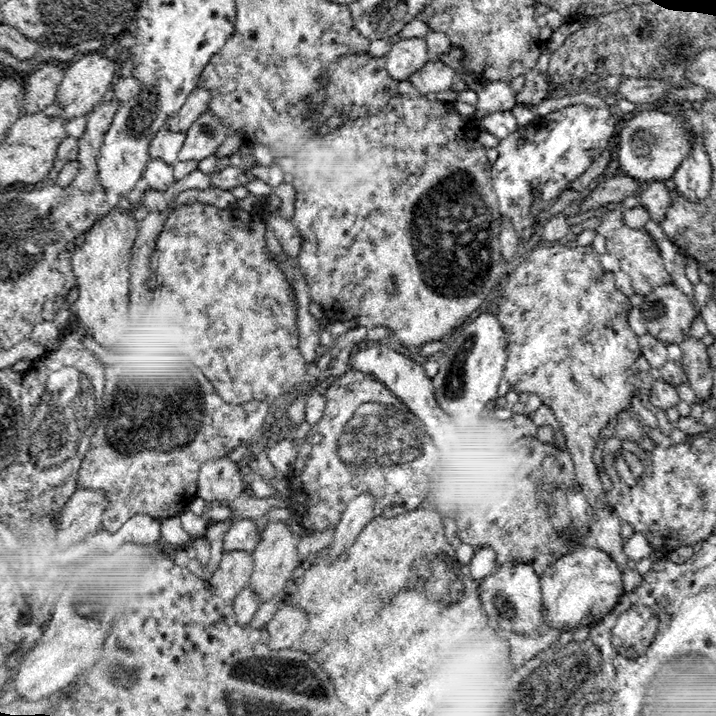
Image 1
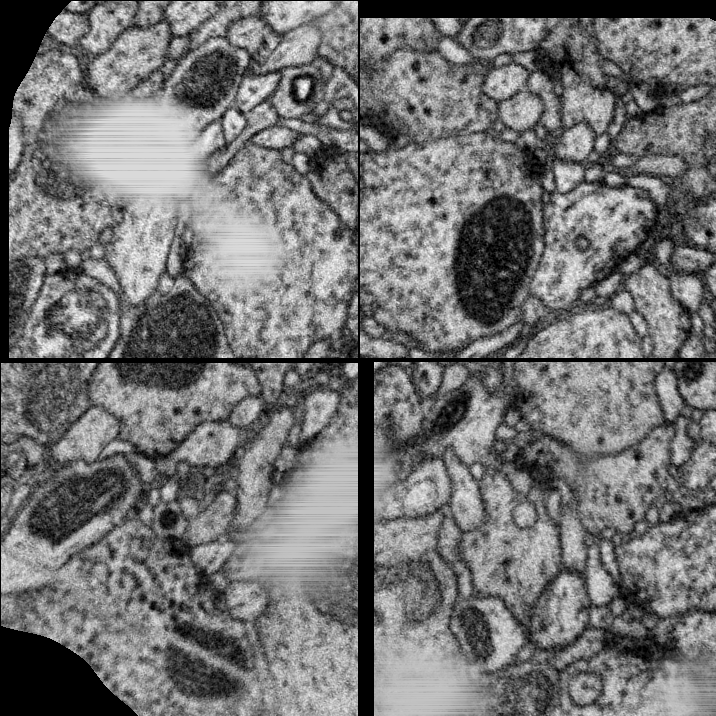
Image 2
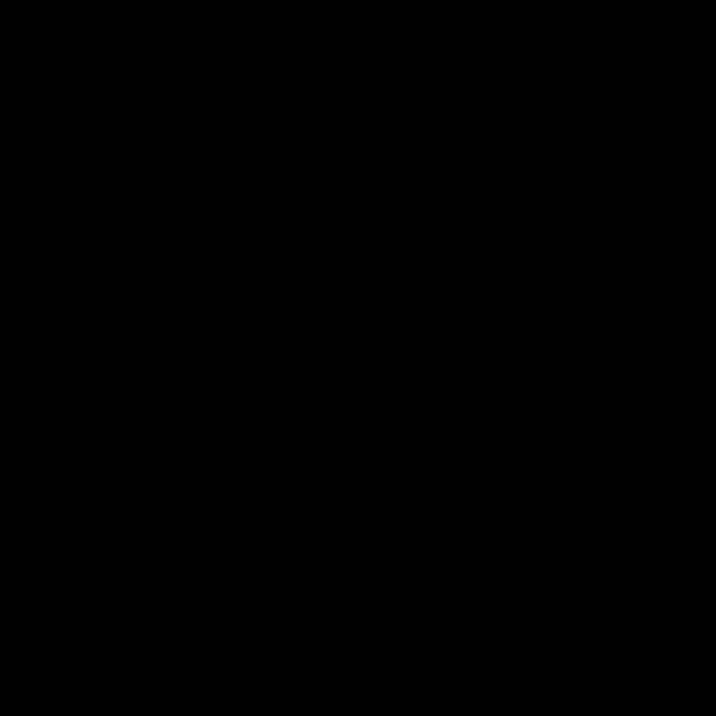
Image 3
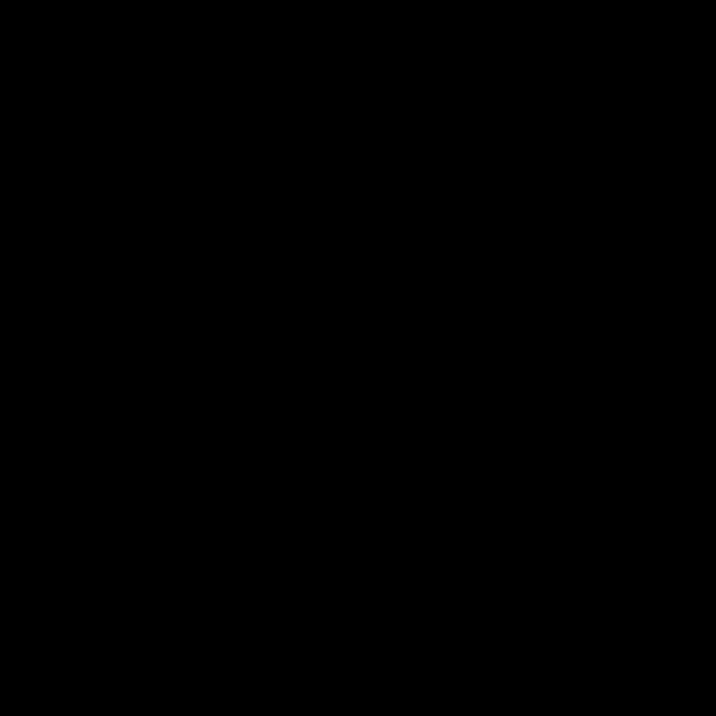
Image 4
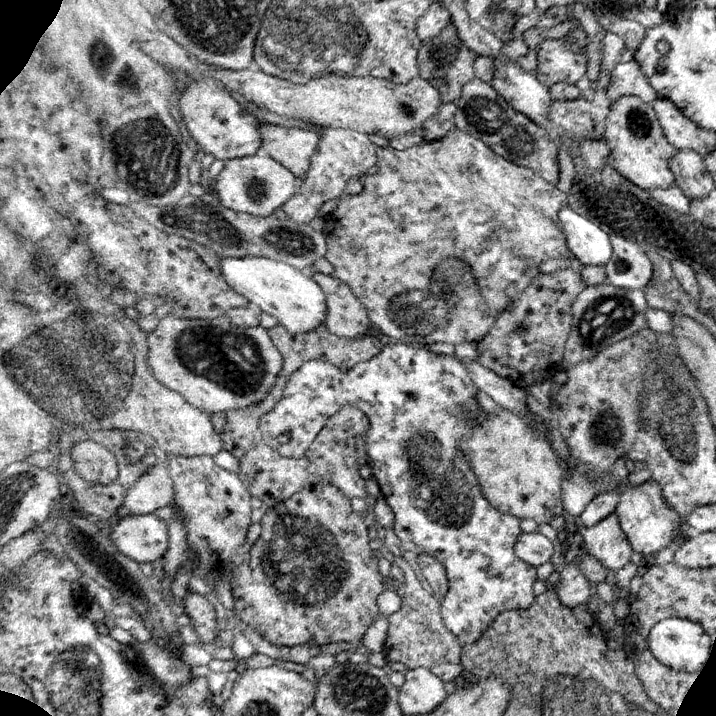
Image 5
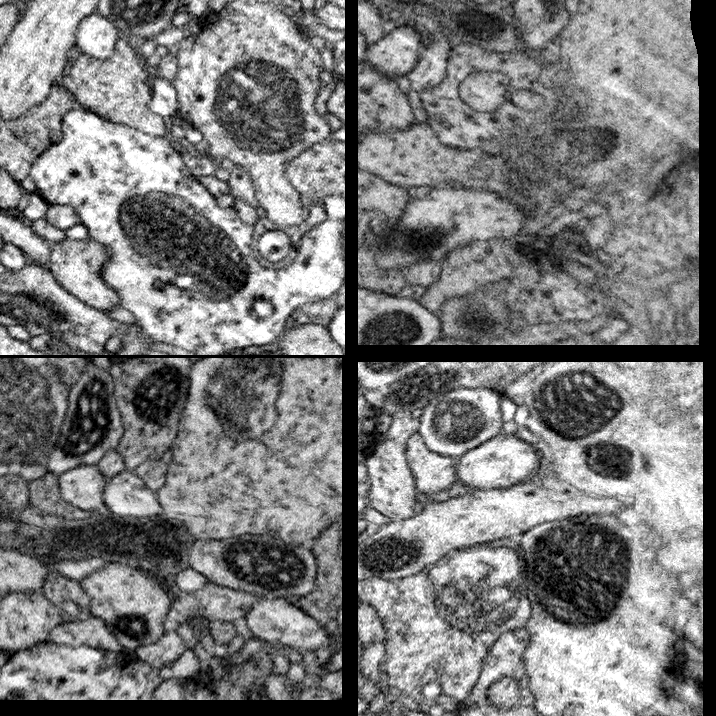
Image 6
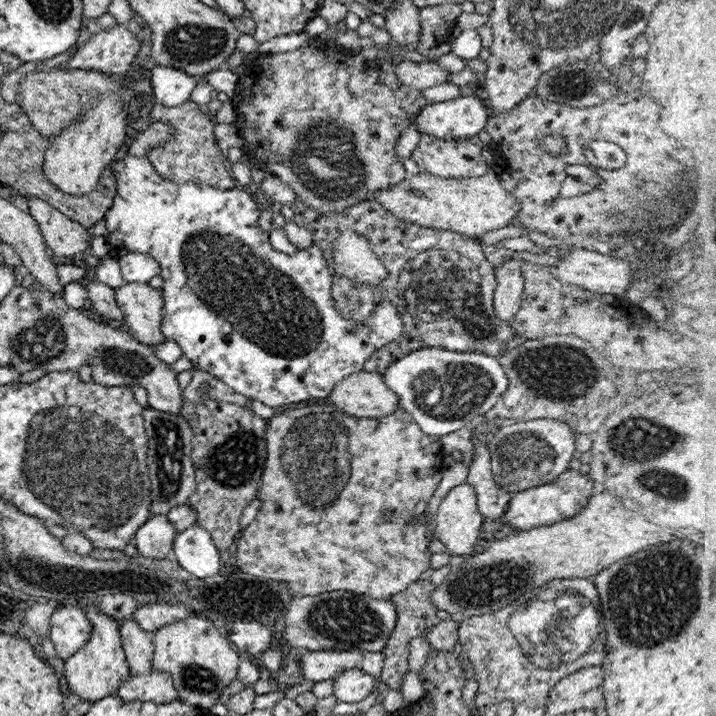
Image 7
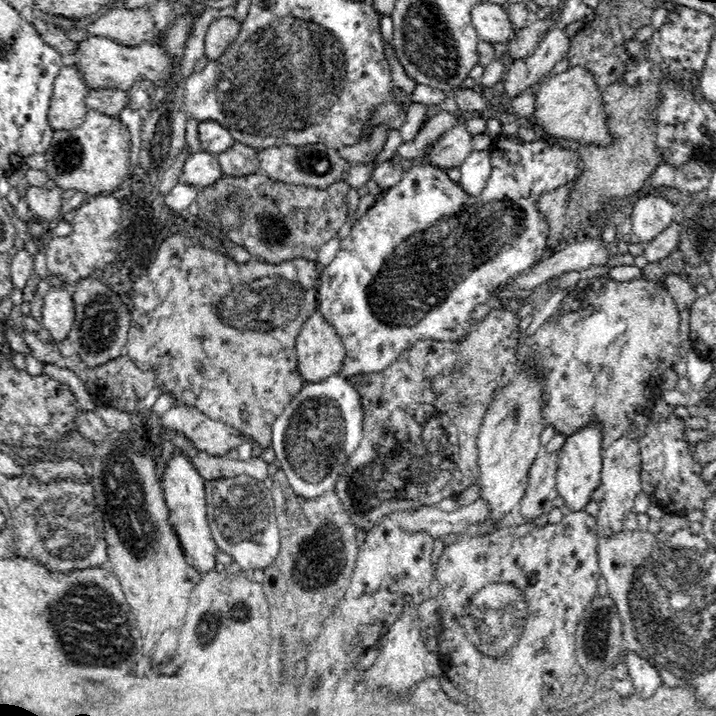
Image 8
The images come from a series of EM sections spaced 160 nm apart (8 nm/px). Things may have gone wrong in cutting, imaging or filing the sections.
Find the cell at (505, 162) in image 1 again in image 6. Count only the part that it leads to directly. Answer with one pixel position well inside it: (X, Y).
(184, 267)

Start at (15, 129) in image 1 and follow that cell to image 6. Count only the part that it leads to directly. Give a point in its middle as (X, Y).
(133, 608)

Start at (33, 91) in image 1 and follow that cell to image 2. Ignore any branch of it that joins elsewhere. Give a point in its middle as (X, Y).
(151, 6)

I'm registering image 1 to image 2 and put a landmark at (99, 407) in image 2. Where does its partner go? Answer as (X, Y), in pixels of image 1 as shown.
(109, 479)

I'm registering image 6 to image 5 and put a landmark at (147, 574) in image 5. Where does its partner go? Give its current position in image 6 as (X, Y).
(384, 14)

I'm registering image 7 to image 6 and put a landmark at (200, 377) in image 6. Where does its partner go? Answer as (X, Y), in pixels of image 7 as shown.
(270, 439)

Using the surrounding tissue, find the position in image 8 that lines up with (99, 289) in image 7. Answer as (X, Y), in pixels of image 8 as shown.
(460, 110)

